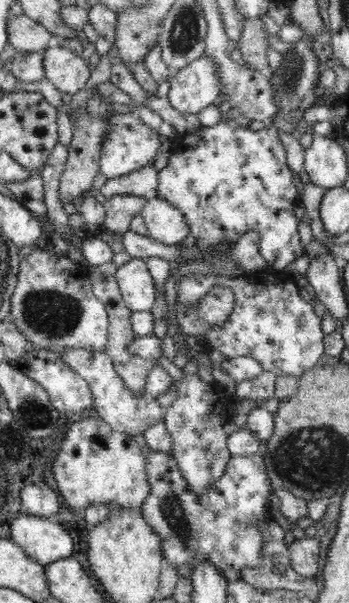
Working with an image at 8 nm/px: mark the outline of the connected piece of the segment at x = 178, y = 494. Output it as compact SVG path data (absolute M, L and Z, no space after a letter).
M148 450L147 477L151 486L150 494L141 506L146 523L162 537L162 553L166 563L178 568L187 564L192 570L202 561L210 561L222 571L228 582L241 578L244 567L259 567L261 565L261 550L263 536L257 527L260 521L267 521L270 514L271 480L267 475L265 458L260 454L251 456L232 456L226 472L220 480L216 480L206 494L194 494L185 476L170 453Z

